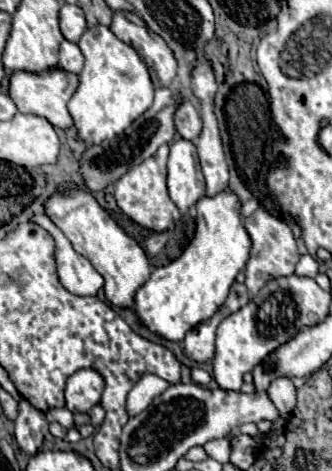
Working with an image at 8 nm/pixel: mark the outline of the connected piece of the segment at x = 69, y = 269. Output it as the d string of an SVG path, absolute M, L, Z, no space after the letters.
M41 214L35 220L55 238L55 262L61 286L77 296L95 296L103 288L103 276L83 254L73 250L71 242L53 226L53 222L45 224L47 218Z

